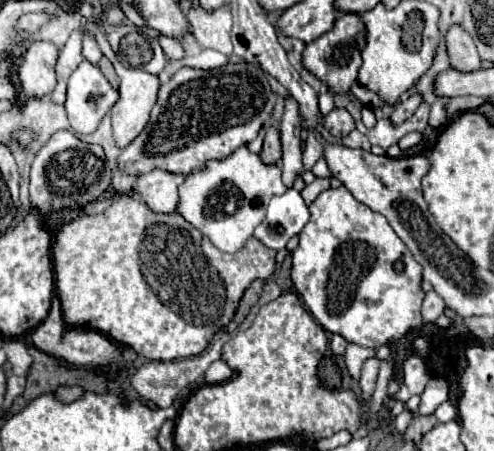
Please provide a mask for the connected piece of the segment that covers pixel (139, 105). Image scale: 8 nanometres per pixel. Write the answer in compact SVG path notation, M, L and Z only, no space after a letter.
M93 18L92 22L96 25L95 37L102 53L112 59L114 63L114 69L120 77L120 99L118 103L112 107L110 115L112 115L112 133L114 133L114 139L116 139L116 147L124 149L126 145L130 145L138 135L140 131L146 127L148 123L148 117L150 117L150 109L154 107L156 103L156 95L158 95L158 89L160 89L160 79L156 75L150 75L150 73L144 73L144 71L136 71L136 69L126 69L122 67L122 63L118 63L116 55L110 44L105 40L105 36L99 30L99 23Z

